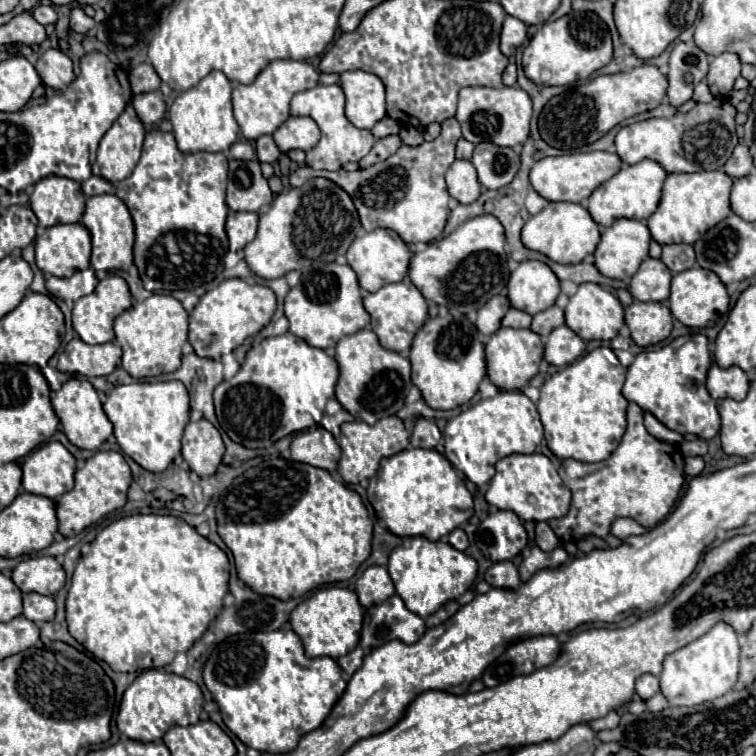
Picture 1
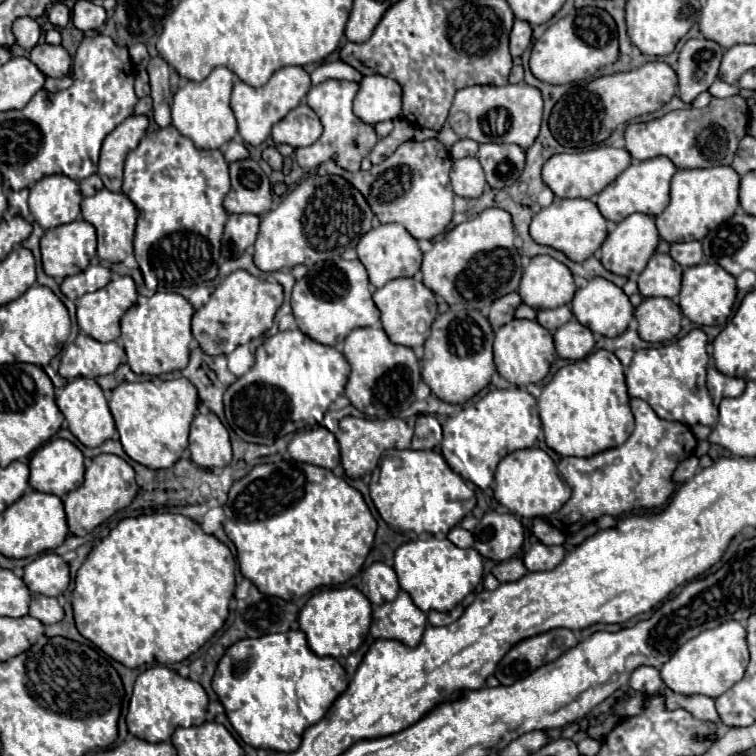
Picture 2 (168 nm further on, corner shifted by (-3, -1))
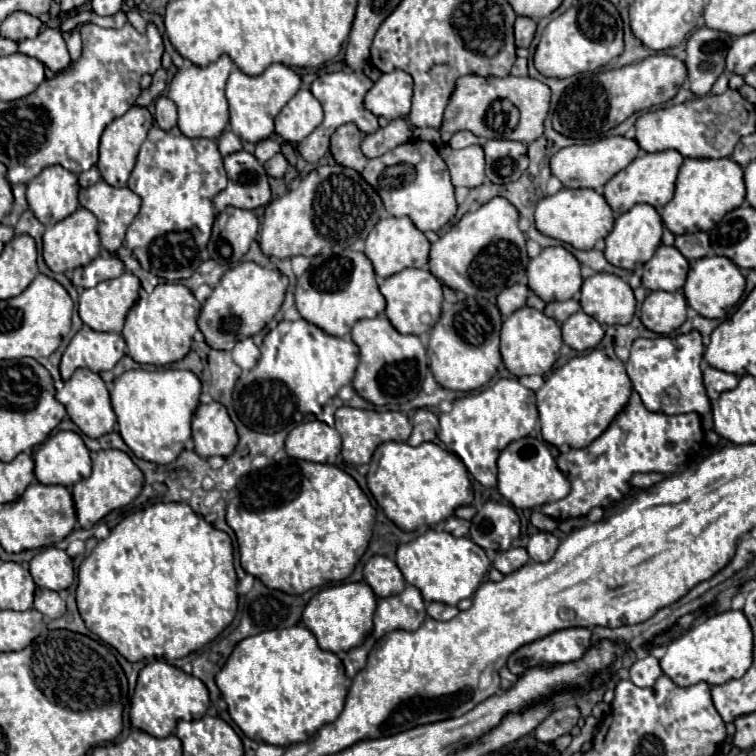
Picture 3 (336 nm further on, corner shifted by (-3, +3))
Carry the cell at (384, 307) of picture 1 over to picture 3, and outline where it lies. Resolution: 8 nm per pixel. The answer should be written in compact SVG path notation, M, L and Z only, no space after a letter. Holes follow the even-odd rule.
M404 269L380 283L380 293L386 299L386 317L402 335L422 335L432 329L442 311L442 285L426 269Z

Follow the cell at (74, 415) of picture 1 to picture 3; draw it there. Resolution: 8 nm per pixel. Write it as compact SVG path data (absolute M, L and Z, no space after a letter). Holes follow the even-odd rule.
M76 369L74 375L64 383L64 387L56 393L56 399L66 407L68 417L78 425L78 429L92 437L92 439L100 439L102 435L110 433L114 429L116 423L116 413L110 405L110 395L108 389L104 385L104 381L100 379L98 373L90 371L90 369Z

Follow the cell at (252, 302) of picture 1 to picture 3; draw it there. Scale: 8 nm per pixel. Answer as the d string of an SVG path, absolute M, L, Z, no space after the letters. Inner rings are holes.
M244 261L228 269L214 287L212 295L202 305L198 317L198 327L204 333L206 343L212 349L230 351L240 339L260 333L278 313L284 301L286 287L288 287L288 277L282 275L278 269L266 269L252 261Z

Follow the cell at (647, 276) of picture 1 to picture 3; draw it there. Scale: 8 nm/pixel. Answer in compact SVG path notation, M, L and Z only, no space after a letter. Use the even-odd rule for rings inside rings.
M660 245L654 257L644 265L642 287L648 291L678 291L688 273L688 261L676 247Z

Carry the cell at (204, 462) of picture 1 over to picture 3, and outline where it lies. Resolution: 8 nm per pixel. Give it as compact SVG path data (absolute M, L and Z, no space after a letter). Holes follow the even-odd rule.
M208 403L200 405L192 417L192 439L194 449L200 457L228 457L232 455L238 435L228 411L222 403Z

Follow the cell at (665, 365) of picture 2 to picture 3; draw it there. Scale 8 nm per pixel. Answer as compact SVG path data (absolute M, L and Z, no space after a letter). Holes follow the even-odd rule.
M690 331L686 335L678 335L676 339L670 337L656 337L656 339L636 339L630 347L630 359L626 361L626 373L634 385L634 391L642 397L642 403L650 411L660 411L666 415L680 415L680 413L710 413L710 401L702 383L702 369L700 361L704 355L702 337L698 331Z

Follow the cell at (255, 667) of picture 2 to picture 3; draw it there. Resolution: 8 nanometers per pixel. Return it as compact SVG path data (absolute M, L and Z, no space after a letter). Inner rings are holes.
M294 625L242 639L230 653L222 671L216 675L216 685L222 691L232 721L248 739L286 747L308 741L322 725L332 723L340 715L348 691L348 677L344 673L342 661L334 653L322 651L310 629L304 625Z

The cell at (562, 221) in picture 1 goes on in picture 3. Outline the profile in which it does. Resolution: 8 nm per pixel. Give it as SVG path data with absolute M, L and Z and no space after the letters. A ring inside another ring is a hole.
M562 189L556 195L544 197L536 205L536 229L548 237L564 241L574 249L588 251L598 239L604 239L614 225L612 209L606 199L594 189Z

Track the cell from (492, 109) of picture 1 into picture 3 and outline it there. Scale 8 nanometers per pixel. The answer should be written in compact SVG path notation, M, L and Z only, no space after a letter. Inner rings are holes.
M460 77L444 111L444 121L440 127L442 143L446 145L454 133L464 129L472 131L480 139L510 139L520 143L532 143L544 131L548 105L550 89L532 77Z

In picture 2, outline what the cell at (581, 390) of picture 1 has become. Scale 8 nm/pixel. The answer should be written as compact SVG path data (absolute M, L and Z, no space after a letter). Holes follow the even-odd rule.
M600 349L562 367L538 397L538 413L546 445L558 455L590 457L622 445L632 431L630 423L634 425L622 363L614 353Z

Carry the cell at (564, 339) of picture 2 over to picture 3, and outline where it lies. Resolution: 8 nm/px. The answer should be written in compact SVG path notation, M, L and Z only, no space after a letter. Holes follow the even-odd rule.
M582 311L568 317L568 321L564 321L560 327L562 327L564 343L580 353L594 349L604 337L604 327L594 317Z

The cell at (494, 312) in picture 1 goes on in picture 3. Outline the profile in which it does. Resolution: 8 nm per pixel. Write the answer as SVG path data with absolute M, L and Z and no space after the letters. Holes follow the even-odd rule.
M520 283L504 289L504 293L498 295L498 309L500 309L502 317L508 317L514 311L518 311L520 307L524 307L526 295L528 295L528 287L520 285Z

